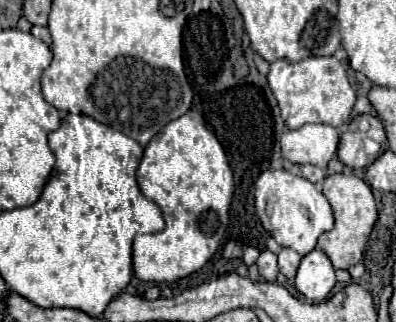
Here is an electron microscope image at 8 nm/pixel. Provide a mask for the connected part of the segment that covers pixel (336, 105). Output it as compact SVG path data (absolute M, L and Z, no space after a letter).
M309 56L299 62L289 62L285 58L275 60L267 74L267 81L279 102L283 122L291 130L297 130L305 124L329 124L335 128L343 128L351 120L355 90L349 84L347 68L335 56Z

